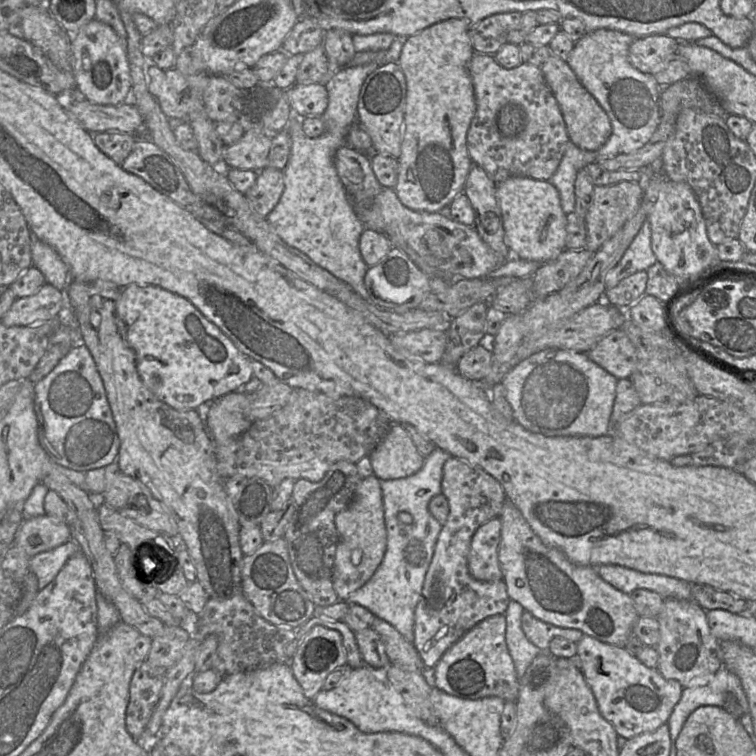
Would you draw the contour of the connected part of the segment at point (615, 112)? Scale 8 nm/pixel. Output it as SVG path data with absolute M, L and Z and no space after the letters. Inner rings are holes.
M597 29L587 32L574 43L566 63L575 73L585 89L606 112L611 123L611 135L595 151L580 149L570 140L564 155L549 180L558 190L564 213L575 211L575 179L577 173L590 163L629 154L642 148L654 134L659 123L659 95L661 87L653 74L637 70L629 61L629 47L635 38L624 32Z

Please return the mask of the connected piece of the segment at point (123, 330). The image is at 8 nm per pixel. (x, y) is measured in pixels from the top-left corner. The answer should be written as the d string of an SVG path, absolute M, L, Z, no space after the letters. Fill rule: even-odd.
M150 284L121 288L116 323L120 335L134 351L142 382L173 409L203 409L253 378L250 359L190 301L173 292Z

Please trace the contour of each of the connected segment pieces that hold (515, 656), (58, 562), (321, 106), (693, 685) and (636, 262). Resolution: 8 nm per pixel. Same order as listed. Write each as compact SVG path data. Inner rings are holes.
M510 599L508 607L504 613L506 618L506 632L505 632L506 645L509 654L514 662L516 674L519 680L525 674L527 668L534 660L534 658L539 653L546 652L546 651L541 651L541 649L539 649L537 646L535 646L526 638L525 633L523 632L521 626L521 618L524 610L525 609L518 602Z
M72 538L52 550L31 557L29 569L37 578L38 589L41 590L52 582L68 559L78 552L80 547Z
M299 84L285 90L294 115L300 117L323 116L328 107L328 92L325 84Z
M721 667L715 673L692 678L683 688L680 700L675 705L668 719L671 745L683 727L687 717L700 706L723 707L727 697L734 695L737 703L748 713L748 701L737 675Z
M646 220L641 226L639 232L626 249L622 255L619 262L609 270L605 276L605 286L606 289L611 289L614 287L614 275L616 275L624 264L630 264L633 271L627 273L627 275L633 275L639 271L646 271L652 265L657 262L657 258L652 250L650 252L650 242L651 242L651 229L650 223Z

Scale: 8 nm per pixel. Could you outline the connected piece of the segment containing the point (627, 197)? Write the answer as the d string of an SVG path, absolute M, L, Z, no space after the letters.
M619 182L595 186L592 200L585 216L586 247L593 254L636 213L643 197L643 187L637 182Z

